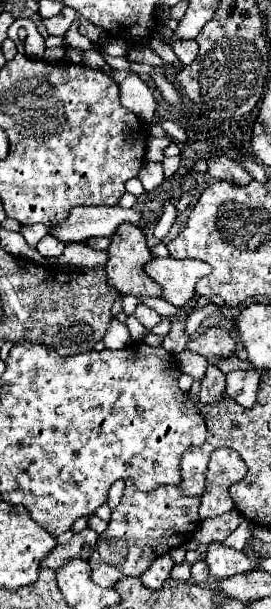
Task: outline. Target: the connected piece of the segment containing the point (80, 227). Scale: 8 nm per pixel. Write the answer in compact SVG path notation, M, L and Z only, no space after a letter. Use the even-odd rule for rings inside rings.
M118 204L98 208L78 206L70 212L64 224L52 226L50 232L62 242L82 242L86 238L96 236L114 236L114 230L118 230L118 226L124 222L130 222L140 228L146 226L142 214L132 208L122 208Z

